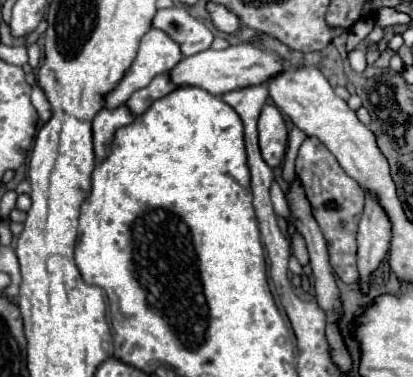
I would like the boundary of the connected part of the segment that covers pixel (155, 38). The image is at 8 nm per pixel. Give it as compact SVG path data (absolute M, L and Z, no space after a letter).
M157 29L147 31L141 37L141 45L135 61L125 71L119 85L107 95L103 95L105 107L115 109L123 105L133 91L149 85L153 77L171 71L181 59L183 59L181 49L163 31L157 31Z

